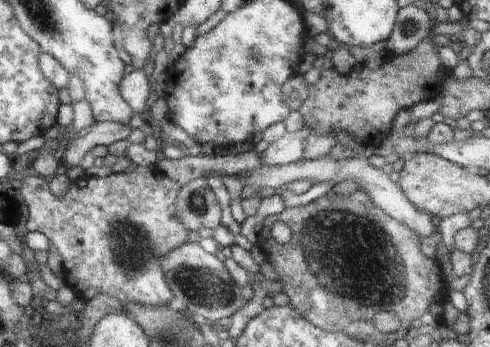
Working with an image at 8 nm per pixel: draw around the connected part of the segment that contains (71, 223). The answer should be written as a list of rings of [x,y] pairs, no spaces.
[[[131,163],[118,174],[103,177],[81,175],[63,197],[53,195],[49,190],[49,179],[37,173],[26,176],[21,183],[20,192],[28,207],[27,229],[29,232],[43,233],[51,246],[57,248],[62,257],[64,281],[77,298],[88,301],[97,294],[107,294],[148,306],[171,303],[172,291],[159,259],[167,251],[185,243],[185,226],[176,208],[179,182],[153,166]]]

